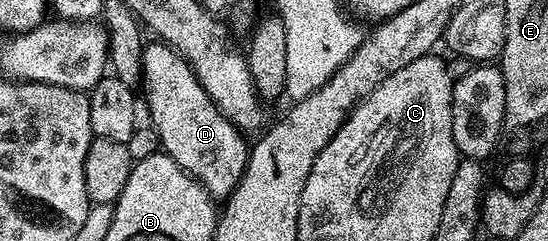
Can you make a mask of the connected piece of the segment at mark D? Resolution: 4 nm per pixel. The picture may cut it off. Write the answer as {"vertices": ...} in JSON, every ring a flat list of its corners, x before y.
{"vertices":[[165,43,147,44,142,50,142,83,146,89,144,109,150,112,149,124,157,131,161,152,168,154,181,169,185,169,210,193,211,198,225,199,238,185,246,170,246,160,250,157,247,138,212,103,212,99,198,82,198,76,190,69,184,58]]}

